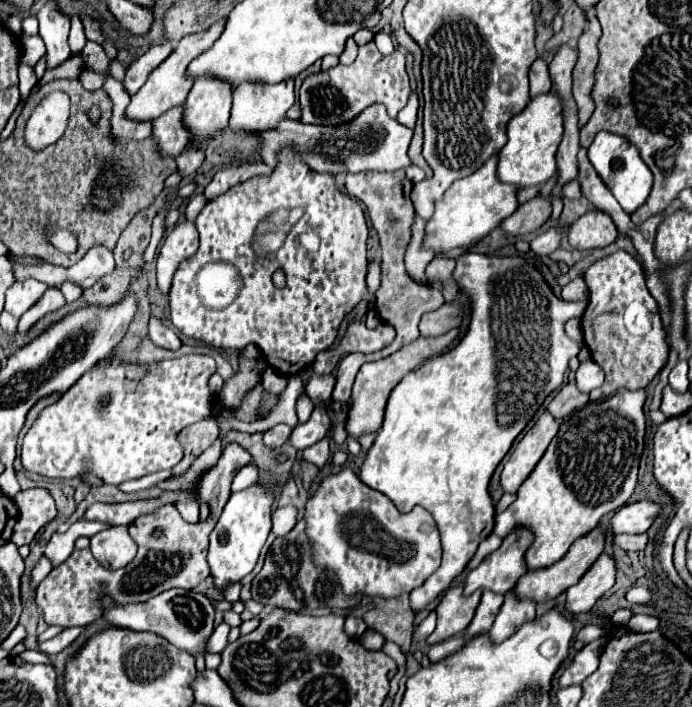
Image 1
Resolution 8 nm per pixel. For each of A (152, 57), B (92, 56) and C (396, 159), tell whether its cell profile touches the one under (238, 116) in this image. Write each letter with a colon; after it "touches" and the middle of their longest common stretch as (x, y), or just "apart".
A: apart
B: apart
C: touches (272, 128)

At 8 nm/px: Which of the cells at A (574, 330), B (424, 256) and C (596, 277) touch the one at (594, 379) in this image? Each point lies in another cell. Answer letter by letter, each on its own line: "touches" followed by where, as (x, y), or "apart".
A: apart
B: apart
C: touches (602, 371)

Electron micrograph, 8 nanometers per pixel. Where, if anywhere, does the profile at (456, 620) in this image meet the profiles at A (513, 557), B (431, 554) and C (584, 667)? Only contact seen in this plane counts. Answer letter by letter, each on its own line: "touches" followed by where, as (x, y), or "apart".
A: touches (471, 593)
B: apart
C: apart

